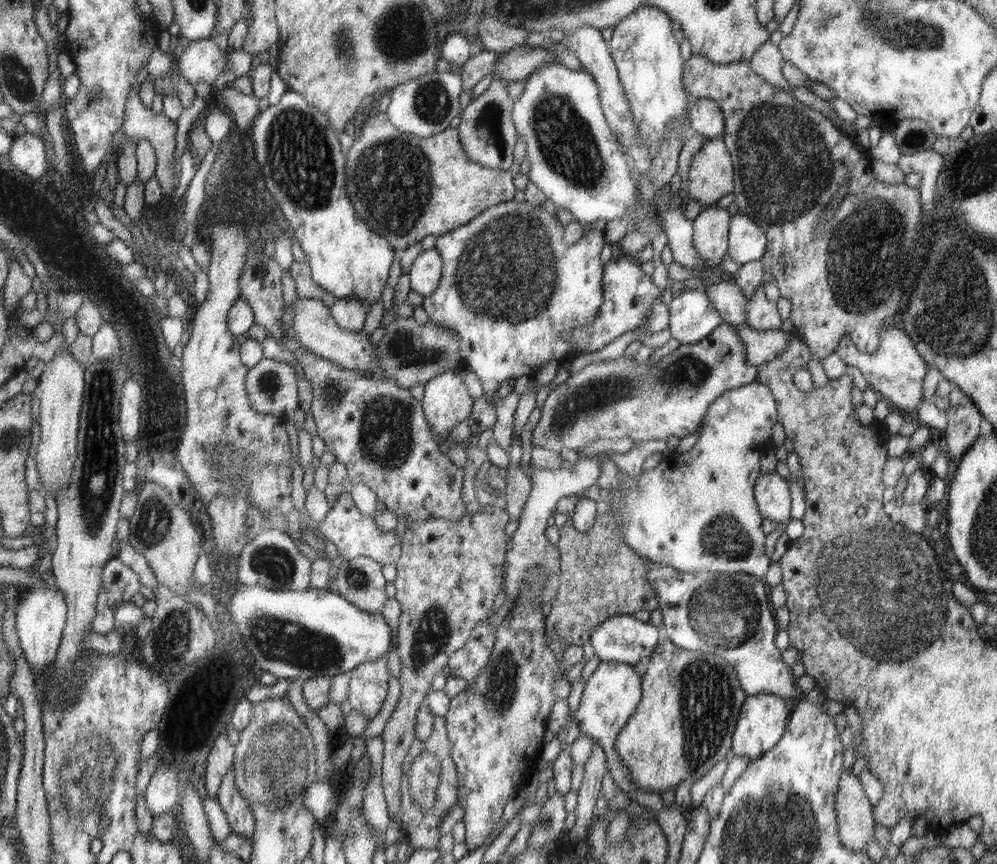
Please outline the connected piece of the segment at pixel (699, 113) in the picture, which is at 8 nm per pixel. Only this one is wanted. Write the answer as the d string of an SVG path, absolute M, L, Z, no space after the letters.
M700 97L689 107L687 116L692 132L697 132L706 139L722 138L725 118L717 101Z

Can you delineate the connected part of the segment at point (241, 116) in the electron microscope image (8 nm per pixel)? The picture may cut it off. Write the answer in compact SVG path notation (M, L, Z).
M227 85L219 93L222 95L228 113L232 115L236 131L248 128L260 114L259 98L256 95L242 94Z

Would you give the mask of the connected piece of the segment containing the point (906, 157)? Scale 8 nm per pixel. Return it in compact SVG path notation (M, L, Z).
M933 149L920 151L914 154L901 154L897 167L906 174L922 173L919 193L923 212L927 215L934 210L934 193L936 192L936 177L942 169L944 158Z

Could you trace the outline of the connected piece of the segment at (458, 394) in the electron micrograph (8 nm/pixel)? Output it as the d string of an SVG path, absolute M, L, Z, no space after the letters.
M458 369L444 372L425 385L421 404L433 436L448 437L452 429L471 416L474 398L470 396Z

